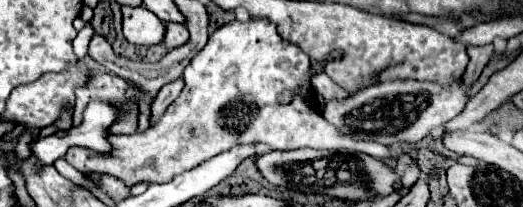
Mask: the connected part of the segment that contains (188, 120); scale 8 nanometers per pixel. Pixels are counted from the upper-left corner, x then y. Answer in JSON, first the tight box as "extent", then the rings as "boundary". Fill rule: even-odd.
{"extent":[65,18,389,186],"boundary":[[[251,18],[251,20],[247,20],[247,22],[239,22],[239,20],[229,22],[229,24],[221,26],[221,28],[217,28],[217,30],[209,36],[205,48],[203,48],[201,52],[197,52],[197,56],[185,66],[185,70],[183,70],[185,88],[181,90],[181,96],[167,108],[167,112],[161,116],[161,120],[159,120],[153,128],[149,128],[149,130],[145,130],[145,132],[141,132],[141,134],[135,132],[135,134],[131,134],[131,136],[109,136],[111,152],[107,152],[107,154],[103,154],[103,152],[91,154],[91,150],[87,150],[87,148],[77,148],[77,146],[73,146],[73,148],[69,148],[69,152],[65,154],[65,160],[67,160],[73,168],[77,168],[79,172],[111,174],[111,176],[123,180],[127,186],[133,186],[133,184],[137,184],[137,182],[157,182],[157,184],[169,182],[173,176],[177,176],[177,174],[181,174],[181,172],[185,172],[185,170],[191,170],[191,168],[199,166],[201,162],[205,162],[205,160],[209,160],[209,158],[213,158],[213,156],[217,156],[217,154],[221,154],[221,152],[227,152],[227,148],[233,148],[233,144],[257,144],[257,146],[267,146],[267,148],[273,148],[273,150],[293,150],[293,148],[305,148],[305,146],[307,146],[307,148],[329,148],[329,150],[346,149],[348,153],[363,152],[378,159],[389,157],[389,150],[386,146],[373,142],[373,140],[351,140],[347,134],[339,134],[339,132],[319,114],[319,110],[315,108],[313,88],[311,88],[311,82],[309,82],[309,68],[311,68],[309,56],[303,54],[295,44],[283,42],[283,40],[279,38],[279,34],[277,34],[277,26],[275,26],[271,20],[265,20],[265,18]],[[285,90],[291,90],[291,92],[293,92],[293,100],[291,100],[291,104],[285,104],[285,106],[283,106],[283,104],[277,100],[277,96],[279,96],[279,92],[285,92]]]}

